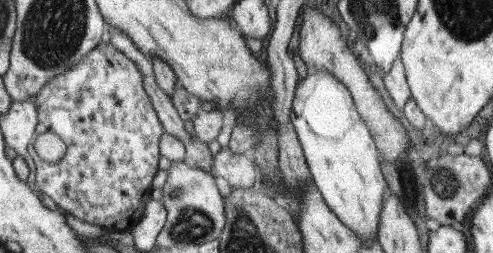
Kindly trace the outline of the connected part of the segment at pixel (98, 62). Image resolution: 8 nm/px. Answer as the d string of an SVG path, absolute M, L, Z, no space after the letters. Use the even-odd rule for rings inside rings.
M100 42L70 70L48 81L34 96L38 111L36 134L52 132L67 146L66 154L56 163L36 158L37 188L80 220L113 231L130 231L143 217L152 178L158 172L158 140L164 128L147 94L142 70L123 51L111 43Z

